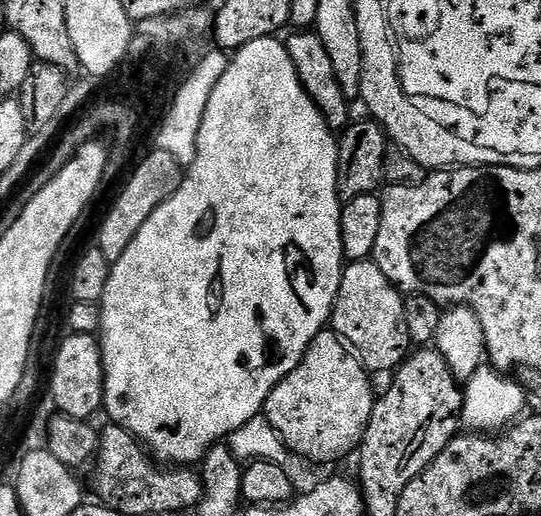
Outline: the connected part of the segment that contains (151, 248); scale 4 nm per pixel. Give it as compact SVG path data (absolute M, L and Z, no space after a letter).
M271 37L262 40L261 43L249 43L241 47L239 51L233 52L232 58L227 62L224 77L220 77L216 89L212 89L212 97L208 101L208 109L204 113L204 121L200 125L196 157L185 168L180 189L176 189L176 193L172 193L172 197L168 197L168 201L164 201L164 205L160 205L160 209L156 209L156 213L152 213L152 217L148 217L148 221L144 221L144 225L140 225L140 233L136 233L136 237L132 237L132 245L128 245L128 249L124 249L124 253L120 253L120 257L111 266L108 285L104 289L104 297L100 304L102 309L100 342L102 344L104 377L106 378L105 414L110 414L109 422L111 424L131 431L137 437L138 442L150 452L155 460L166 465L197 464L208 453L210 447L219 446L223 441L229 440L230 434L236 429L240 429L240 425L244 425L244 421L252 421L252 417L263 414L272 389L276 389L276 385L280 380L288 377L288 373L292 373L292 369L296 369L300 365L308 345L312 345L314 338L330 323L330 315L334 312L334 302L336 301L336 293L340 289L342 268L344 266L342 238L340 237L340 217L342 216L343 200L338 197L337 154L338 139L335 132L331 131L330 126L324 121L320 109L316 109L312 97L308 97L308 93L296 73L296 65L292 65L292 57L288 57L288 49L281 38Z

